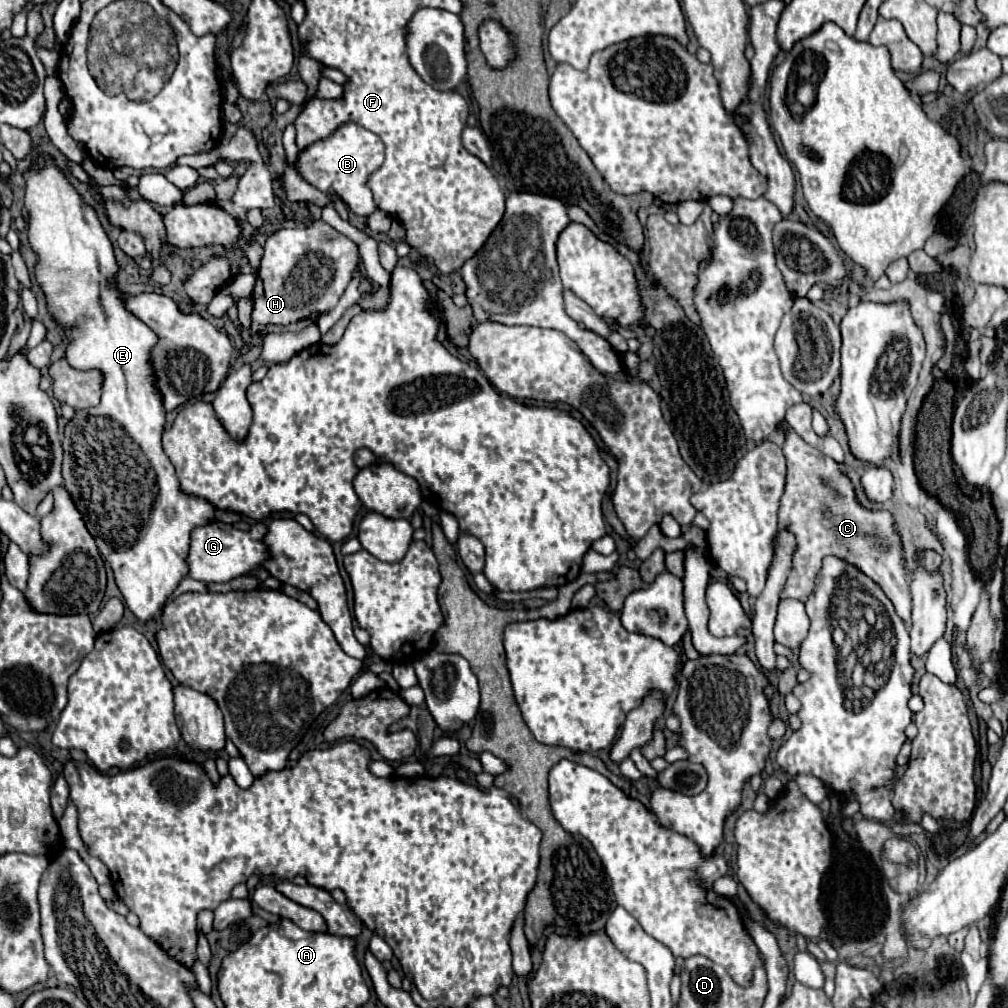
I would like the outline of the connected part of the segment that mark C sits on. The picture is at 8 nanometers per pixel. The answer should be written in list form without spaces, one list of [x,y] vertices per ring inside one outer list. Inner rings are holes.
[[[780,421],[778,431],[784,433],[782,453],[788,467],[786,487],[778,511],[778,535],[782,531],[790,531],[796,539],[790,575],[780,593],[780,599],[796,599],[806,603],[812,591],[812,581],[820,571],[822,559],[826,555],[834,555],[868,575],[892,601],[898,617],[910,629],[912,595],[908,589],[908,571],[904,565],[900,535],[896,533],[894,513],[888,509],[874,511],[862,507],[854,497],[846,463],[838,463],[832,457],[824,455],[820,449],[810,447],[784,421]]]

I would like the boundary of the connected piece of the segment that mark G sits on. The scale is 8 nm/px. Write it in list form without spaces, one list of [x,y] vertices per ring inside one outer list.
[[[212,521],[208,525],[196,527],[190,535],[190,551],[188,551],[188,575],[196,581],[230,581],[238,575],[244,575],[258,567],[266,557],[266,547],[262,543],[262,537],[266,535],[266,525],[256,523],[250,531],[238,531],[232,525],[222,525],[218,521]]]

